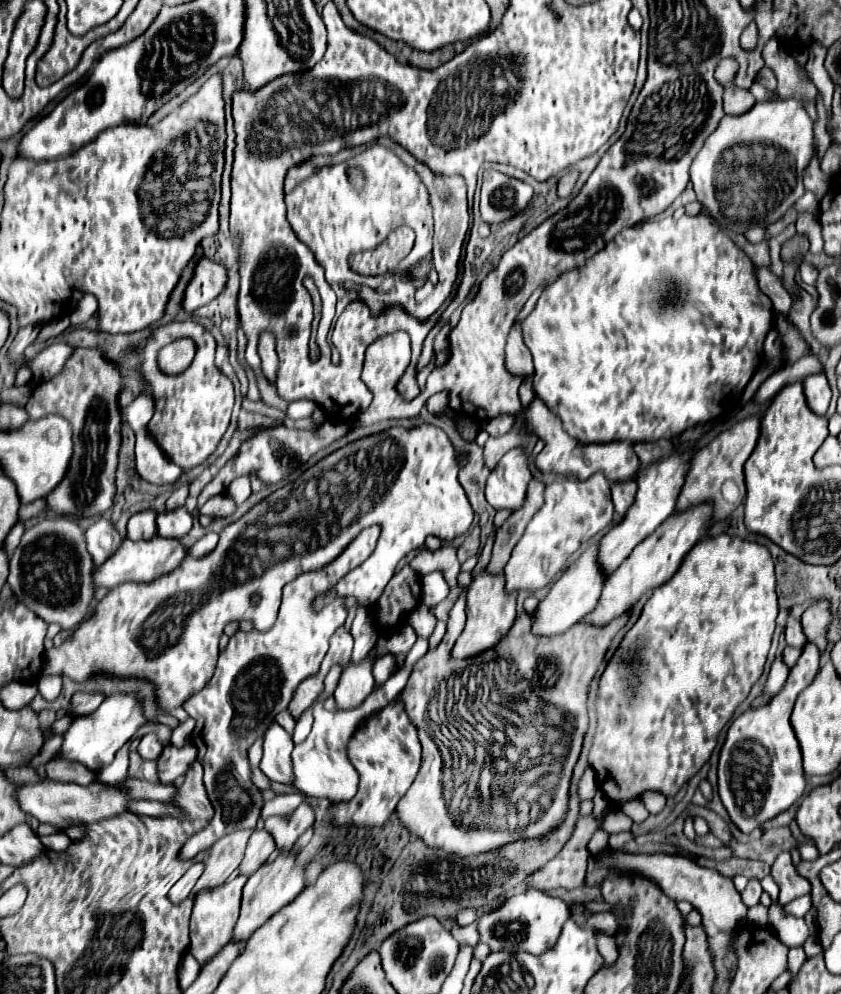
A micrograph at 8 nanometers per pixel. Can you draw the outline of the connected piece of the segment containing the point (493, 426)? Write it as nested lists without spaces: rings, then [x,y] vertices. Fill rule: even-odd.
[[[505,414],[505,416],[501,416],[501,418],[491,418],[489,422],[485,422],[483,428],[485,428],[491,436],[503,436],[503,434],[507,434],[507,432],[513,428],[513,424],[515,424],[515,416]]]

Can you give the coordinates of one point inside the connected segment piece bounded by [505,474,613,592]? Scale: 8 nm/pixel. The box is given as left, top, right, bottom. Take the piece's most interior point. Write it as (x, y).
(574, 510)

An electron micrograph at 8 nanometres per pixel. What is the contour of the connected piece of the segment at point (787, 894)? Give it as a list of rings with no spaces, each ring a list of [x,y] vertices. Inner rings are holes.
[[[781,852],[777,856],[777,860],[771,864],[771,876],[777,882],[781,894],[779,894],[779,902],[787,904],[803,894],[809,894],[809,882],[805,882],[805,878],[801,878],[791,862],[789,852]]]

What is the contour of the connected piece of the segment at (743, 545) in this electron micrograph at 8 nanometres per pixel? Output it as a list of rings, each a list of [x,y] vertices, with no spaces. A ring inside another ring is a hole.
[[[721,534],[717,538],[707,538],[699,544],[695,544],[695,548],[685,556],[685,560],[683,560],[681,568],[675,572],[675,576],[669,582],[665,582],[663,586],[655,588],[653,596],[643,606],[639,620],[623,636],[617,652],[613,654],[605,672],[599,678],[599,692],[597,692],[597,718],[599,720],[597,720],[597,728],[593,734],[593,746],[589,750],[587,762],[595,770],[599,788],[603,790],[603,796],[609,800],[609,804],[613,808],[619,808],[629,800],[639,800],[647,790],[661,792],[663,796],[671,798],[703,768],[703,764],[711,758],[711,752],[717,746],[719,732],[731,720],[737,706],[749,696],[753,684],[763,674],[763,666],[765,666],[771,638],[773,638],[773,630],[776,627],[777,612],[779,612],[779,606],[777,606],[777,594],[775,594],[775,570],[773,570],[773,560],[771,560],[769,550],[761,544],[747,542],[741,538],[731,538],[727,534]],[[625,654],[635,656],[635,660],[625,662],[623,660]]]

